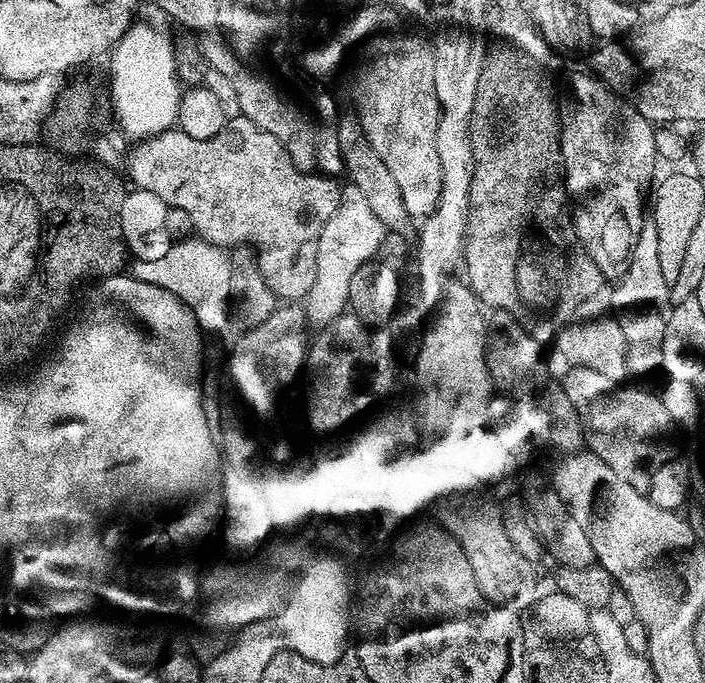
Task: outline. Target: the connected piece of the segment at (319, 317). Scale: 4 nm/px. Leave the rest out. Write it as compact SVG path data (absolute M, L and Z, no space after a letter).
M355 186L340 189L340 205L334 210L334 218L326 222L318 238L318 262L314 282L307 296L302 301L304 314L309 325L317 324L317 329L324 329L328 324L345 315L350 294L350 278L358 266L369 263L379 253L386 229L378 222L374 210L366 203L366 194Z

